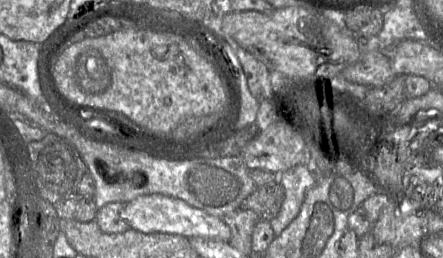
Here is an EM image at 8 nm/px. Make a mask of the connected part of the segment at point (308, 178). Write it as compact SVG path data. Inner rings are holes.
M305 164L297 165L278 175L285 198L276 217L270 220L275 237L298 215L307 191L316 183L316 177Z

